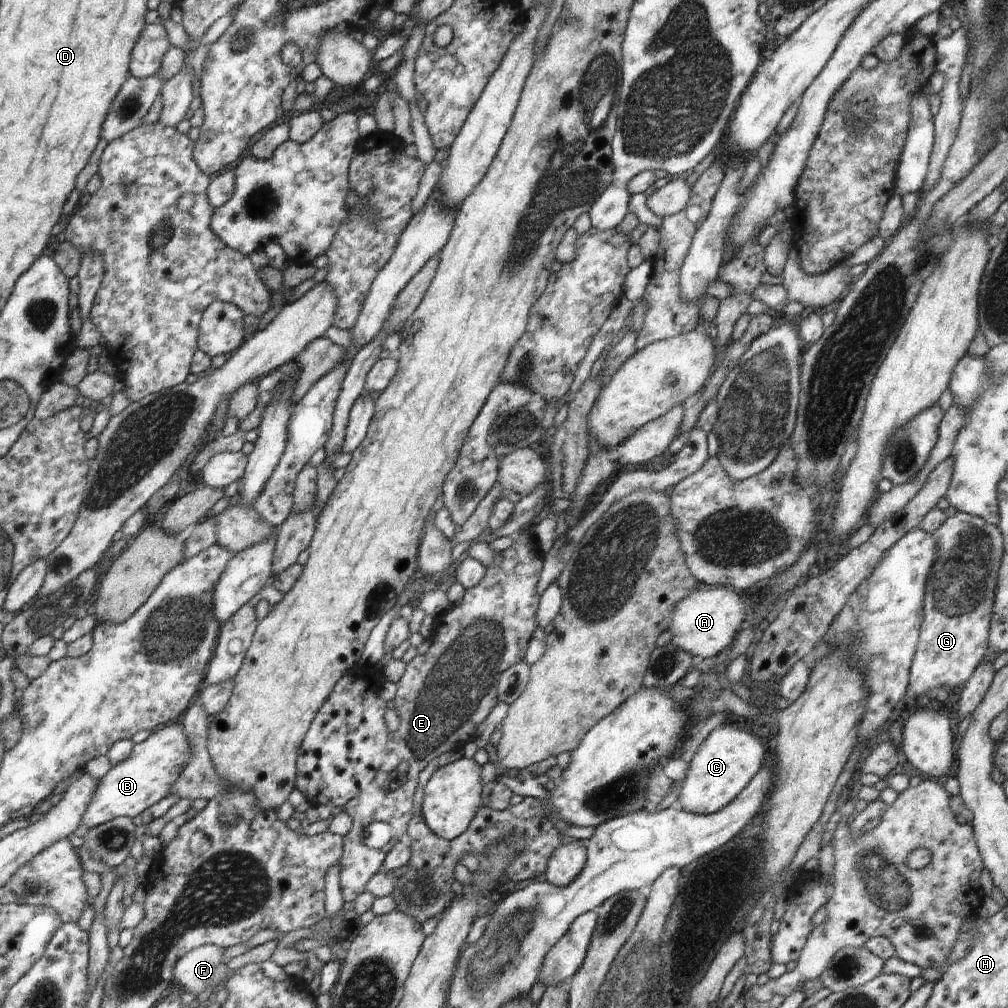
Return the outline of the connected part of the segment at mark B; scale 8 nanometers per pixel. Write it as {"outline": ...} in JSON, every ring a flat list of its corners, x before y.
{"outline":[[179,723,164,728,156,728,152,734,139,744,134,744,132,752,121,763,111,766,100,780,88,808,82,814,80,824,92,829,120,817,134,818,146,808,154,806,166,797,185,770,191,757,189,738]]}

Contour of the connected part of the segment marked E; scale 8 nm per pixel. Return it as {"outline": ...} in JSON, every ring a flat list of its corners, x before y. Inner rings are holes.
{"outline":[[531,529,522,530,513,537,514,544,498,552,492,566,486,569,482,582,468,589,460,604,452,605,434,619,437,625,433,636,428,638,425,647,406,665,402,678,397,682,398,688,393,699,400,718,398,730,389,734,389,739,383,748,383,761,372,782,367,784,362,793,350,799,343,808,343,812,348,813,353,822,351,831,342,838,343,853,339,860,340,890,344,902,354,902,362,892,366,891,368,880,379,872,386,855,396,843,406,839,407,825,412,818,413,794,419,774,424,767,441,754,463,748,468,742,477,738,482,722,499,703,497,682,501,674,525,658,529,640,538,626,536,617,540,596,536,592,536,585,544,560,543,556,531,547],[376,820,388,822,394,830,394,835,382,848,372,850,364,844,362,838,364,838,364,828]]}

